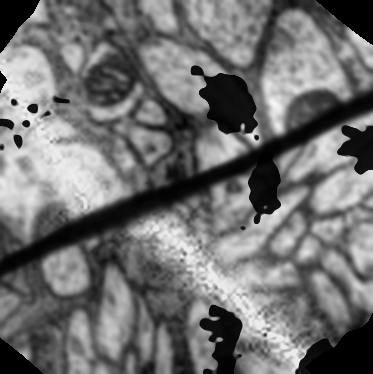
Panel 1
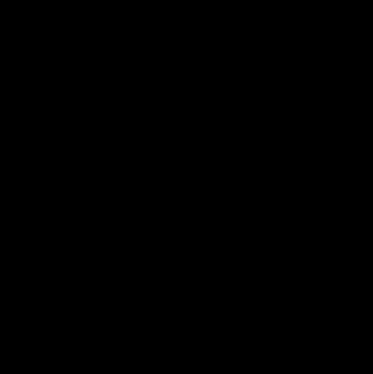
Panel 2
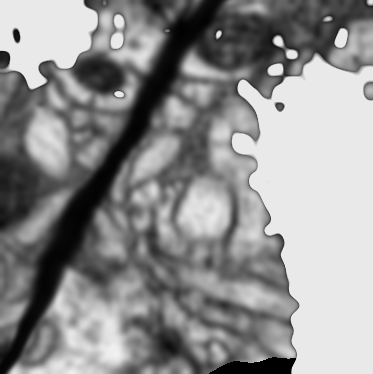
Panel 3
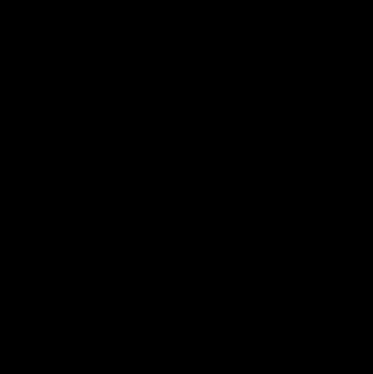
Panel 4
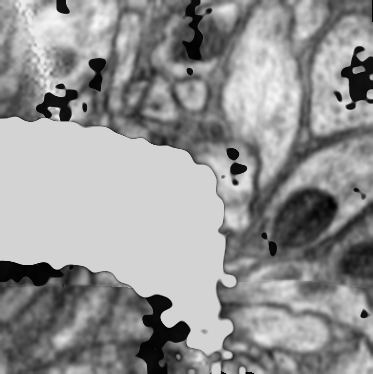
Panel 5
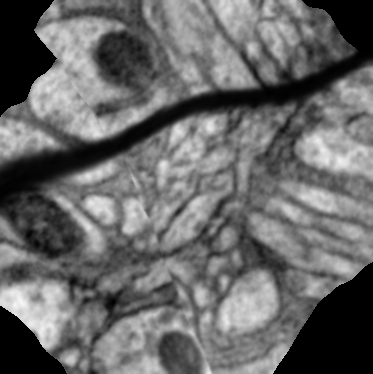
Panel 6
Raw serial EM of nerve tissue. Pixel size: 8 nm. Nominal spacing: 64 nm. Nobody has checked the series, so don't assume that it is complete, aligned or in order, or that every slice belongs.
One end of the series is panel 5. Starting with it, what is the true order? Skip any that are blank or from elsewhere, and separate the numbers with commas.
5, 1, 6, 3

